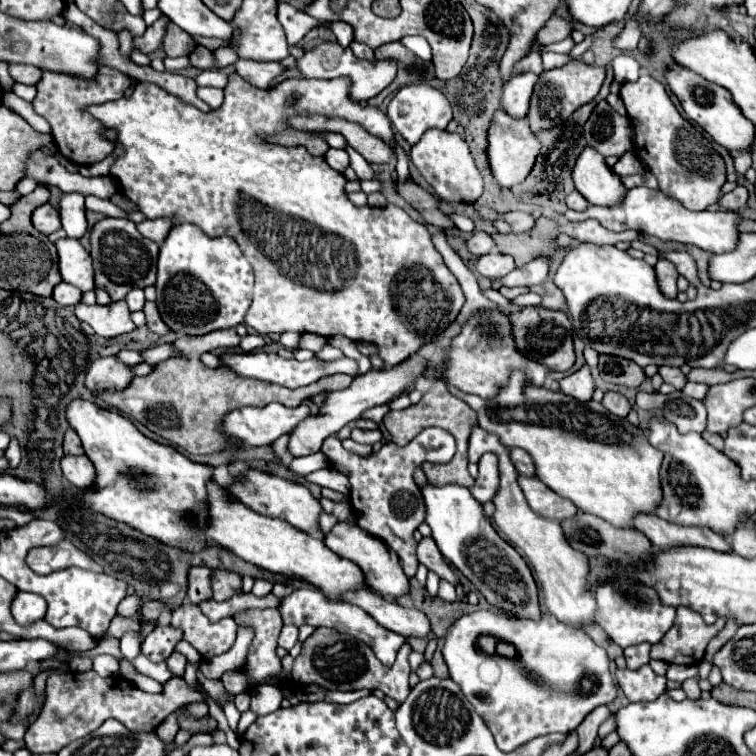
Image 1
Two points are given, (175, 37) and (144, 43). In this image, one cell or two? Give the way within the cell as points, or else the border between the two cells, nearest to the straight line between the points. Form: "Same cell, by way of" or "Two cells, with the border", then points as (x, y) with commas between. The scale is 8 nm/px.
Two cells, with the border (162, 47), (163, 39), (168, 24), (171, 21)

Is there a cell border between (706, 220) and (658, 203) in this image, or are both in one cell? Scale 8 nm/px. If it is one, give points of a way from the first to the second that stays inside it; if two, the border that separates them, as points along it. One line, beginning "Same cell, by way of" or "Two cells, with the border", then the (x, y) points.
Same cell, by way of (681, 220)

